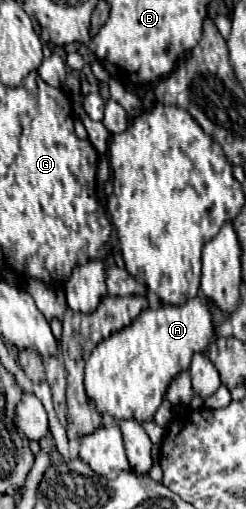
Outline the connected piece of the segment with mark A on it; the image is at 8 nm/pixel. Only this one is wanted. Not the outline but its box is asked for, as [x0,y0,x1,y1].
[84,298,214,422]

